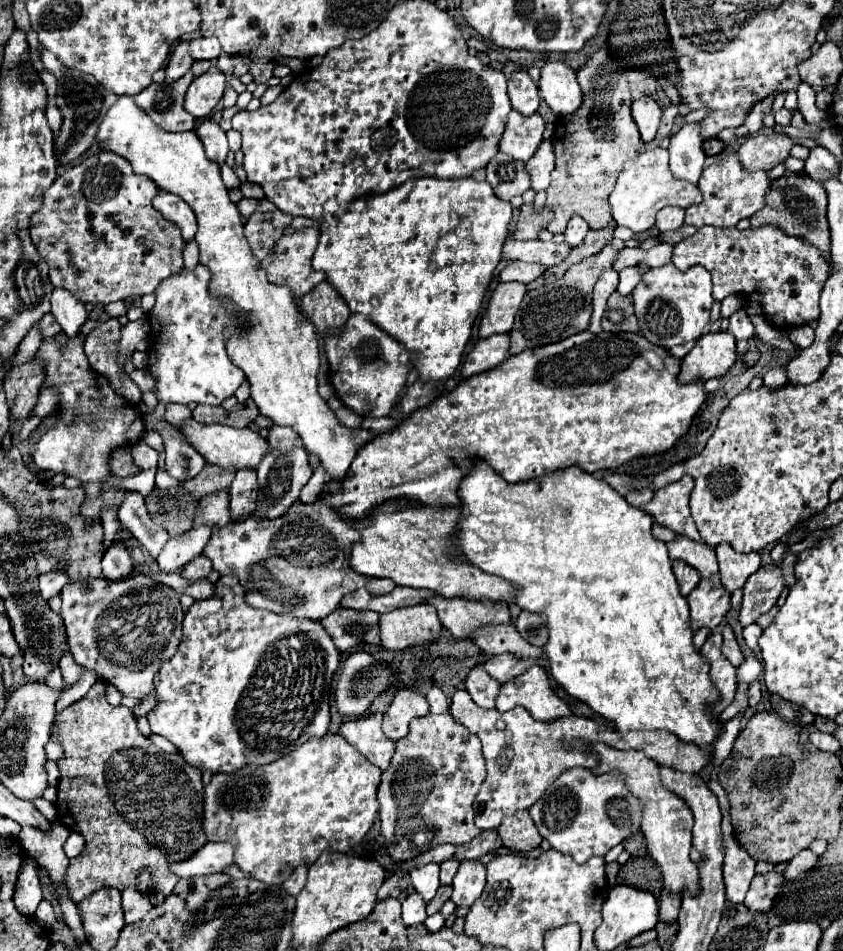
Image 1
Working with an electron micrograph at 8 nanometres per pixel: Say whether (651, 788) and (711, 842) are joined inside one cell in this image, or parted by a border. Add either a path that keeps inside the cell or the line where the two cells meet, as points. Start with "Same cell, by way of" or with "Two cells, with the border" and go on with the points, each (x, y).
Two cells, with the border (658, 765), (661, 783), (665, 786), (665, 789), (681, 797), (692, 811), (694, 825), (692, 828), (690, 856), (694, 862), (697, 862)

